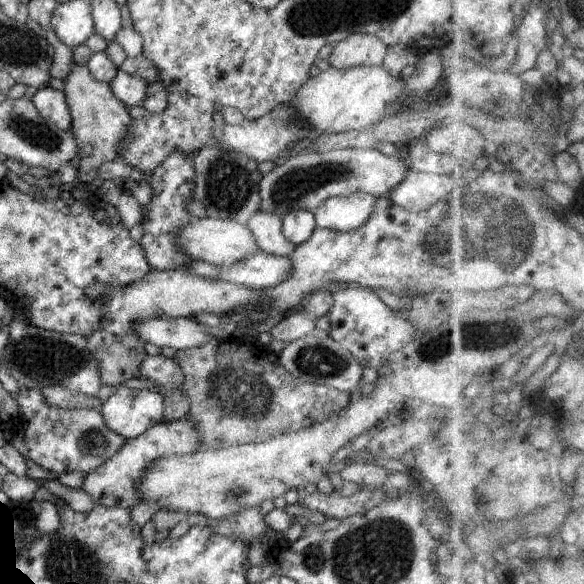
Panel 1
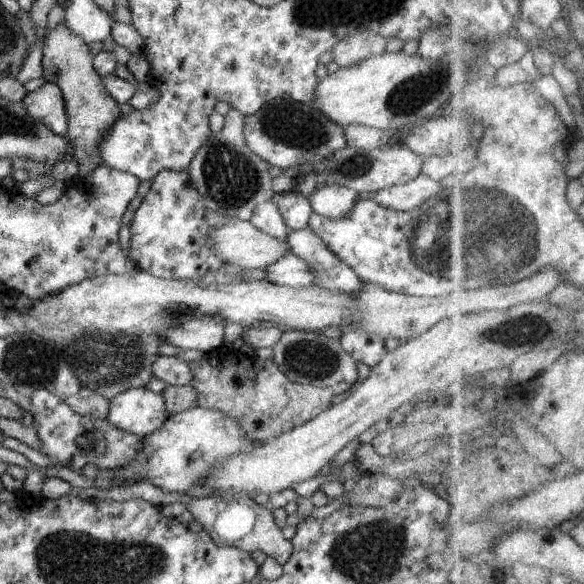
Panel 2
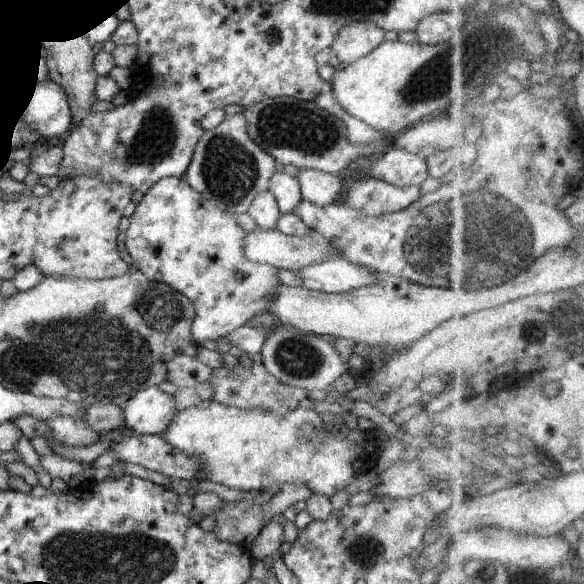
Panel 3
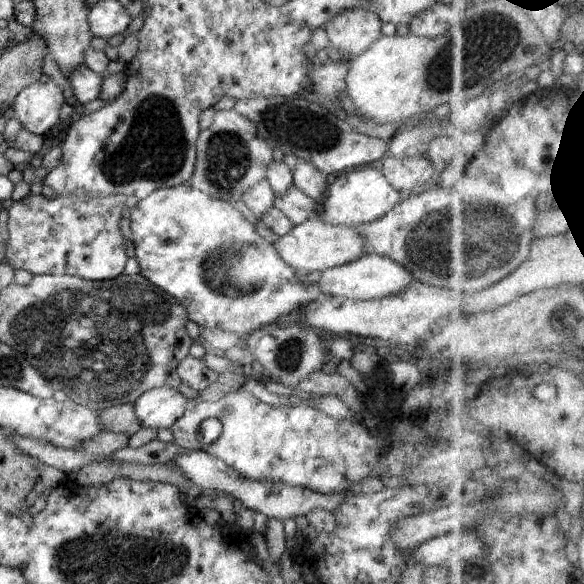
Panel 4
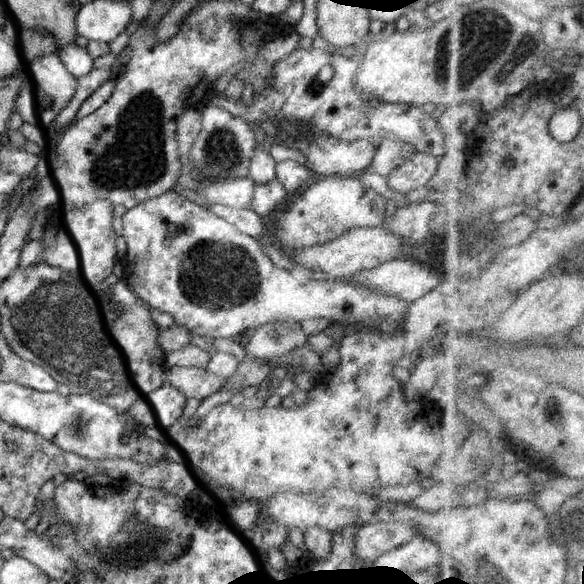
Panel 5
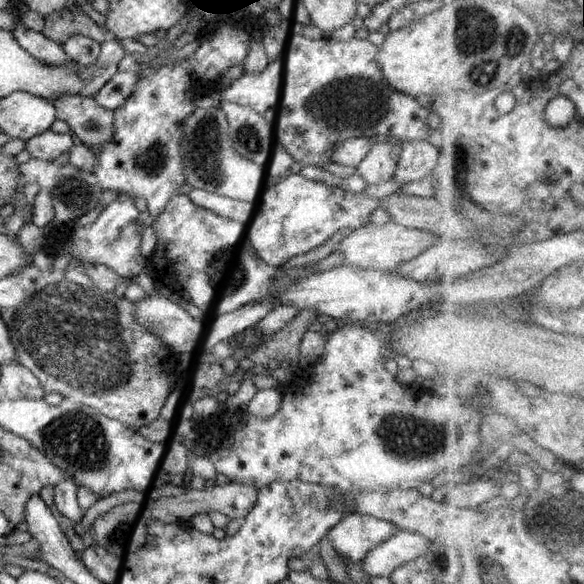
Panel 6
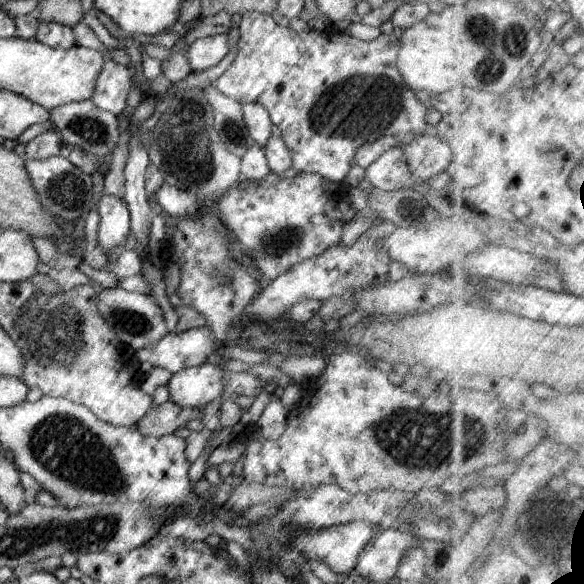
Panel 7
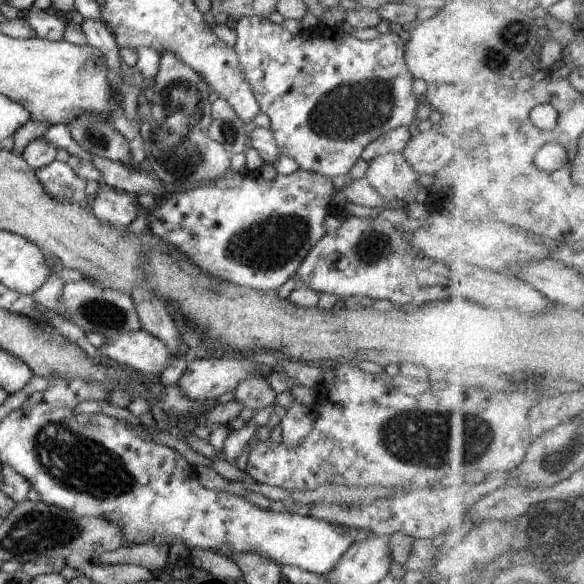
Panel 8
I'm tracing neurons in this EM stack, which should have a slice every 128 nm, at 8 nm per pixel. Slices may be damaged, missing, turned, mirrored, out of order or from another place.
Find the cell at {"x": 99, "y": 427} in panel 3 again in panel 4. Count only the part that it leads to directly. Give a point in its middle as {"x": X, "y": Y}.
{"x": 121, "y": 419}

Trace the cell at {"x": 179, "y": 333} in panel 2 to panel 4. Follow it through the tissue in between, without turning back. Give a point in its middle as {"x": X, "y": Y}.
{"x": 207, "y": 254}

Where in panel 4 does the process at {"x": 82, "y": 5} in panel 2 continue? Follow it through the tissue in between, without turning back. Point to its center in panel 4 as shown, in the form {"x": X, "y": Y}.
{"x": 108, "y": 19}

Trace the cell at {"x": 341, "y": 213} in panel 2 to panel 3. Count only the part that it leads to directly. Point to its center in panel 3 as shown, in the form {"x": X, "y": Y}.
{"x": 319, "y": 188}

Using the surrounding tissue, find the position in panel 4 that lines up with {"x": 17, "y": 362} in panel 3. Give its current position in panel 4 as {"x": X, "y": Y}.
{"x": 17, "y": 362}

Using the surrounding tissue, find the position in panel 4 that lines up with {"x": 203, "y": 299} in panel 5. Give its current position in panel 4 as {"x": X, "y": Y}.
{"x": 215, "y": 294}

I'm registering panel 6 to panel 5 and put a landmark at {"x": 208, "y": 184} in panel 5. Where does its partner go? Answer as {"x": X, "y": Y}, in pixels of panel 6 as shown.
{"x": 233, "y": 182}

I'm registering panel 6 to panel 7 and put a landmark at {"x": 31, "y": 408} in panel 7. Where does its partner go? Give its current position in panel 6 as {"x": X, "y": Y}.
{"x": 40, "y": 410}

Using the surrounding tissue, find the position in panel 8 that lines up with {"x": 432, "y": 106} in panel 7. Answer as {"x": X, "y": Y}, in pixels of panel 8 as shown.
{"x": 432, "y": 106}

